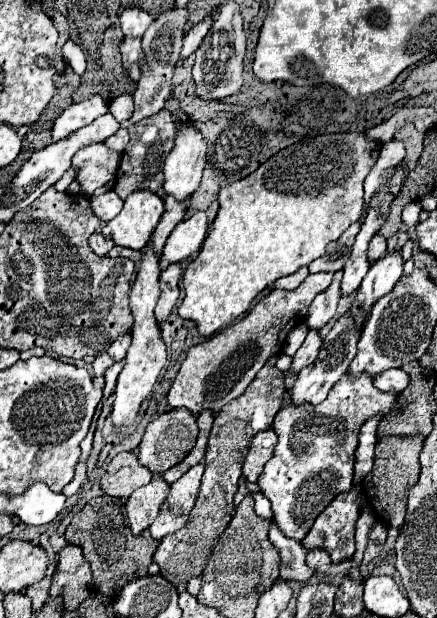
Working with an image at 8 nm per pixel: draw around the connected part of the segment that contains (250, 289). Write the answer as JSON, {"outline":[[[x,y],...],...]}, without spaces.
{"outline":[[[358,132],[316,136],[310,142],[298,142],[280,150],[250,176],[224,186],[218,196],[218,216],[214,218],[196,260],[192,260],[184,270],[184,300],[178,314],[196,322],[200,336],[210,338],[240,318],[266,286],[324,256],[328,242],[338,240],[342,232],[360,218],[364,204],[362,184],[374,166],[378,152],[380,144],[366,140],[366,136]]]}

